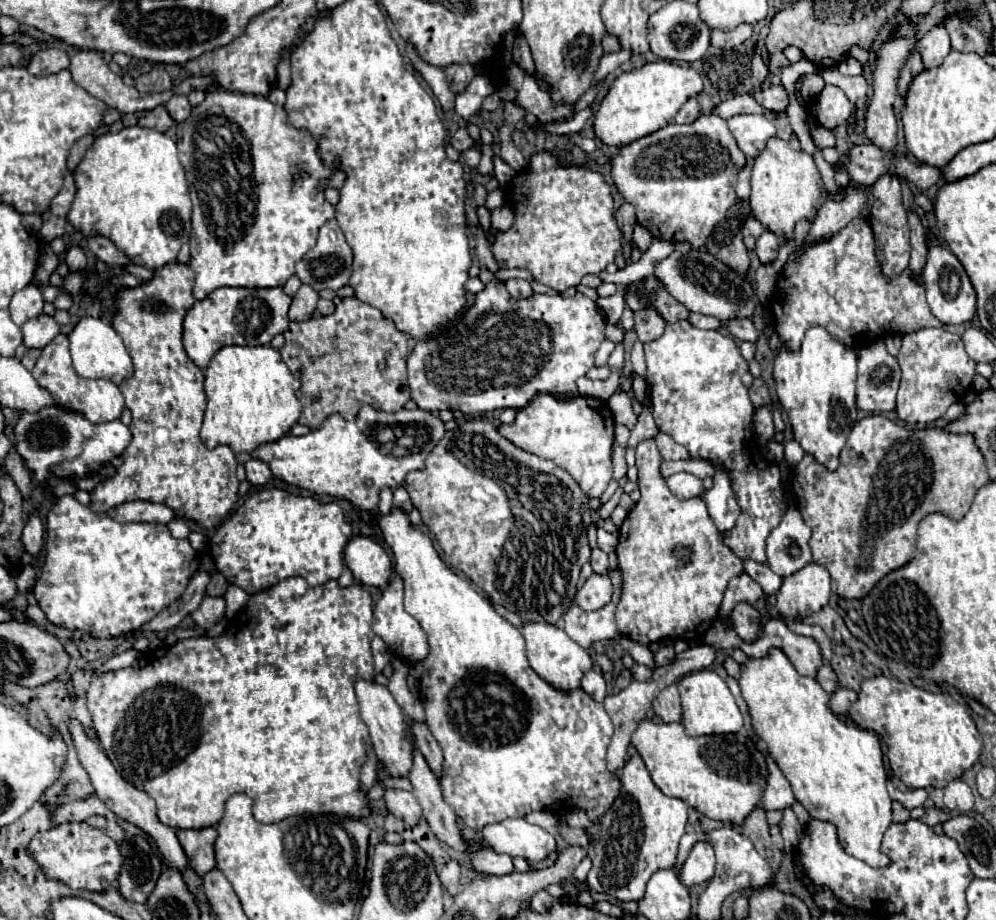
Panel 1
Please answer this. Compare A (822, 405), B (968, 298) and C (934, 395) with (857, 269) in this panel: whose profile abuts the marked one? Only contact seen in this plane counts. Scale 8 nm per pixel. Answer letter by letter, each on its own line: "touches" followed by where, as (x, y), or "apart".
A: touches (827, 330)
B: touches (928, 304)
C: touches (923, 328)

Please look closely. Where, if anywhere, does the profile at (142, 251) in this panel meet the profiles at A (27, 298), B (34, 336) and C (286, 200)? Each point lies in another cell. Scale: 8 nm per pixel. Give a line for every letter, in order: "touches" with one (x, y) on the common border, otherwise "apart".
A: apart
B: apart
C: touches (188, 188)

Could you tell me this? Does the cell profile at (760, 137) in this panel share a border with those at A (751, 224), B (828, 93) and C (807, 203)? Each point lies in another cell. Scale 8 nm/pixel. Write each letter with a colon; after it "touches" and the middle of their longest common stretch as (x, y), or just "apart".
A: apart
B: apart
C: touches (764, 146)

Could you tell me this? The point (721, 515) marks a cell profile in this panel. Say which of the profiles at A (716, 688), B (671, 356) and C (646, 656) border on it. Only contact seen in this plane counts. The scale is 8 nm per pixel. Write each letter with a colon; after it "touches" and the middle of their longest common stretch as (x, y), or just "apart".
A: apart
B: touches (736, 497)
C: apart

